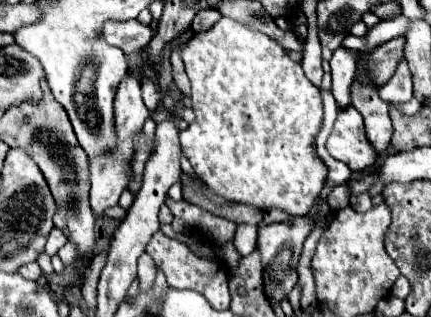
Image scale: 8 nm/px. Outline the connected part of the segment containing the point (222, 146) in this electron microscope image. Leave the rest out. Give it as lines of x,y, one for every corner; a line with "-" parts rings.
221,18
213,28
209,28
207,32
199,32
199,34
193,34
191,40
183,46
181,50
181,58
185,62
185,70
187,70
187,76
191,80
191,102
193,102
193,112
195,112
195,120
189,124
187,130
183,130
179,134
179,140
181,140
181,148
183,148
183,154
189,158
195,174
209,186
213,188
213,192
233,200
233,202
239,202
239,204
251,204
251,206
257,206
257,208
263,208
263,210
269,210
269,208
283,208
287,210
289,214
293,216
305,216
307,210
311,208
313,200
319,196
321,188
323,188
323,180
327,176
327,166
323,164
321,158
317,158
315,150
313,150
313,140
315,140
315,134
319,132
321,128
321,122
323,122
323,108
321,108
321,96
319,96
319,88
315,88
299,62
293,62
285,48
281,48
273,38
265,36
265,34
259,34
257,30
249,30
245,24
237,22
237,20
231,20
231,18

